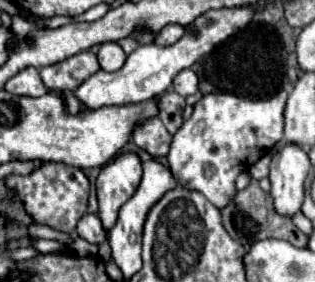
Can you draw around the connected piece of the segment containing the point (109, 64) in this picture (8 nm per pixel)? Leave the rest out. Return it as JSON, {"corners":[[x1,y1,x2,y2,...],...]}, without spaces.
{"corners":[[103,43,97,57,99,57,99,65,103,71,117,71,119,67,123,67,127,59,125,51,117,43]]}

